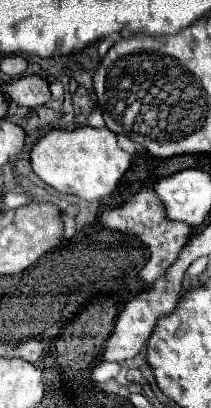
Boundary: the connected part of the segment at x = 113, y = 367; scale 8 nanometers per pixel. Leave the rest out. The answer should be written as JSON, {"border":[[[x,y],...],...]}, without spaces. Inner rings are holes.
{"border":[[[101,362],[101,364],[97,364],[97,366],[93,368],[91,380],[93,380],[95,384],[105,382],[105,380],[111,380],[111,378],[115,378],[115,376],[119,374],[119,370],[121,370],[121,364],[119,364],[119,362]]]}

